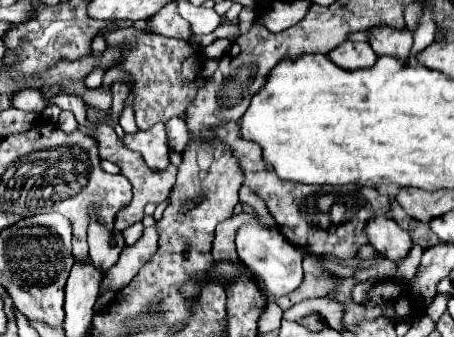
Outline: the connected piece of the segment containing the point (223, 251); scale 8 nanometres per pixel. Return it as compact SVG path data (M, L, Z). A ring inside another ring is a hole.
M233 218L227 222L221 222L215 230L215 240L213 240L213 258L215 262L221 260L231 260L239 262L237 250L235 250L235 232L237 226L233 226Z

